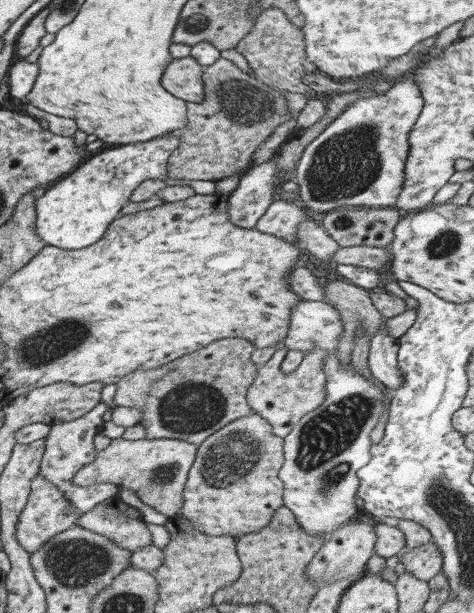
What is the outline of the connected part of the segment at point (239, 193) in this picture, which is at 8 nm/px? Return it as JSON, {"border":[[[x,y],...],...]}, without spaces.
{"border":[[[272,159],[249,167],[237,187],[226,198],[228,220],[237,227],[251,229],[272,202],[278,169]]]}

